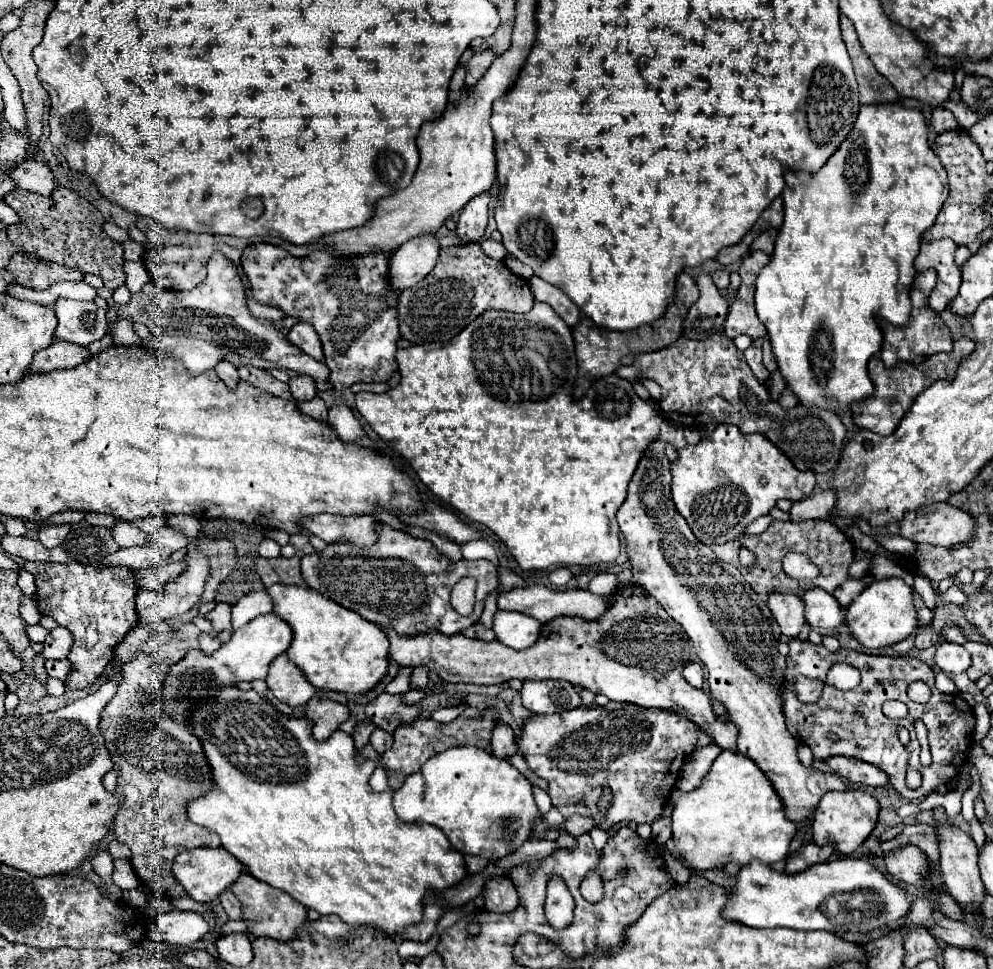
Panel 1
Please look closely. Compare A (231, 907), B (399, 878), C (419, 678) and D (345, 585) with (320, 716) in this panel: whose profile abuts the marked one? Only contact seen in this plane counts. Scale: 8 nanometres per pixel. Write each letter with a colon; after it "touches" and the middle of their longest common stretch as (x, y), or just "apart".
A: apart
B: touches (312, 731)
C: apart
D: apart

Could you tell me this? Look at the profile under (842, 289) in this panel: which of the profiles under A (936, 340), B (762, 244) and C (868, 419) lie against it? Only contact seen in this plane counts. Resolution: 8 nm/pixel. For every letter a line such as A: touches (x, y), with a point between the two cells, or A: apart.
A: touches (892, 323)
B: touches (774, 242)
C: touches (871, 381)

